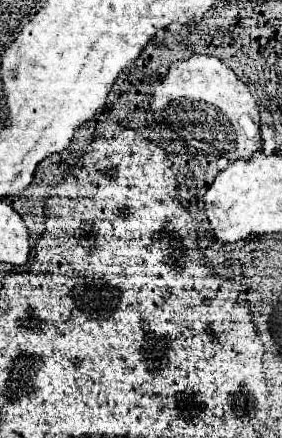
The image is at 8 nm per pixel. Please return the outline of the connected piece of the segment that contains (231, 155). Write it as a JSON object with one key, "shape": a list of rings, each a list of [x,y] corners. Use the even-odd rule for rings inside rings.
{"shape":[[[194,54],[188,60],[174,62],[166,78],[150,82],[152,110],[168,108],[168,102],[180,102],[180,116],[190,122],[198,122],[204,130],[204,142],[212,142],[212,148],[198,148],[204,154],[224,156],[228,160],[248,160],[256,150],[262,150],[260,140],[260,114],[254,96],[238,76],[214,56]],[[216,144],[216,146],[214,146]]]}

